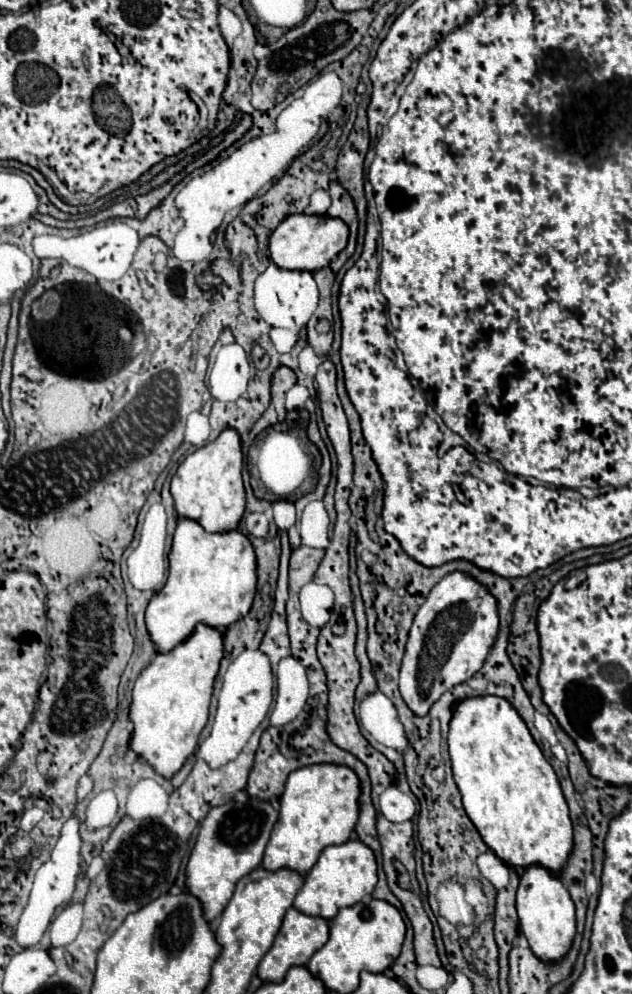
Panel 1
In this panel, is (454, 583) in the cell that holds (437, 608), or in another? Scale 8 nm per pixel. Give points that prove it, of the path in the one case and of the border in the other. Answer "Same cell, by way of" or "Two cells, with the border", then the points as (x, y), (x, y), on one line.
Same cell, by way of (450, 594)

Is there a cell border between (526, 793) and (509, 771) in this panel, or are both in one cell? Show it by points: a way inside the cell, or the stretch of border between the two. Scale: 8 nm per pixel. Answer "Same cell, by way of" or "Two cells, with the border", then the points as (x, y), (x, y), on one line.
Same cell, by way of (522, 779)

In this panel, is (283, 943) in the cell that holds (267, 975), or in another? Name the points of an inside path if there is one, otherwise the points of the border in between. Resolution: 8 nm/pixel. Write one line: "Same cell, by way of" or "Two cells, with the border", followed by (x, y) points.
Same cell, by way of (280, 970)

